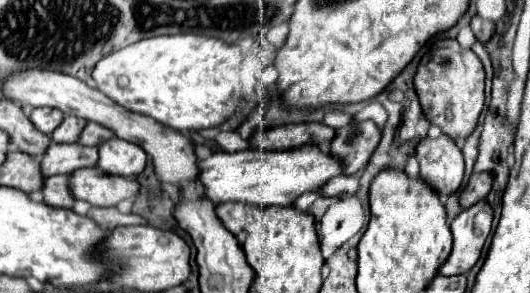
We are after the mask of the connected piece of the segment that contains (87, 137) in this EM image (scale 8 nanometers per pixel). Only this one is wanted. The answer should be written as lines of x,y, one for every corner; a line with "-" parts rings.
87,122
87,126
85,126
79,142
81,142
81,144
87,144
87,146
99,146
99,144
103,144
105,140
109,140
109,138
113,138
113,136
115,136
115,134
113,134
111,130
107,130
107,128
103,128
101,124

